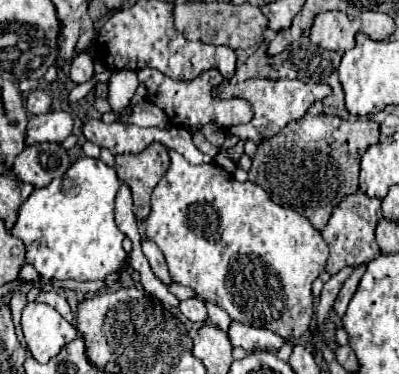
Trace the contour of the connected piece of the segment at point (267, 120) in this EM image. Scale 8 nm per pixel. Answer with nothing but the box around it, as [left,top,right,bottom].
[223,79,331,145]

